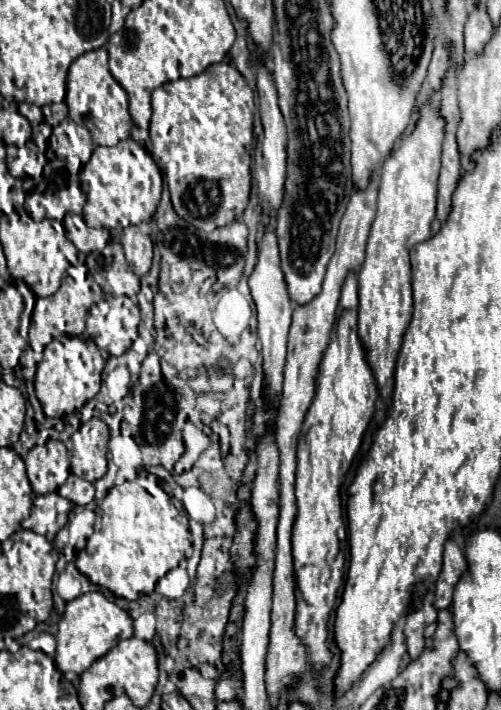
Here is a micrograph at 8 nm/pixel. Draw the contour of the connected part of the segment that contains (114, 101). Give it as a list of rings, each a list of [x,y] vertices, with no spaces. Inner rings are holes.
[[[98,48],[78,56],[70,70],[68,70],[68,84],[66,84],[66,106],[70,110],[70,118],[76,124],[84,124],[94,144],[98,146],[112,146],[120,140],[130,138],[132,118],[128,112],[128,94],[126,90],[114,80],[108,70],[108,52],[106,48]]]

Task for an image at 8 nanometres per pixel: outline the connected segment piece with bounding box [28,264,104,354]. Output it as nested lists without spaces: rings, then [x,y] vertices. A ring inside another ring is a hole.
[[[85,264],[70,266],[67,269],[67,276],[63,279],[56,294],[48,296],[48,298],[36,298],[28,332],[30,347],[40,354],[54,339],[53,334],[57,334],[57,336],[80,336],[85,330],[86,317],[90,306],[103,298],[104,292],[89,275]]]

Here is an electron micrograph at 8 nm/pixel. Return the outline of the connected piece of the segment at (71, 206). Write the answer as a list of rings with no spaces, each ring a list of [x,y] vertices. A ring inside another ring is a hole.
[[[70,182],[51,193],[33,191],[26,195],[25,208],[33,220],[55,219],[62,221],[68,212],[82,214],[86,195],[79,182]]]

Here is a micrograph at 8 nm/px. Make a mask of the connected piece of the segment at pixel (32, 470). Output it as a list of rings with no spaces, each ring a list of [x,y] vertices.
[[[50,440],[45,445],[35,446],[24,458],[24,463],[36,494],[56,492],[70,474],[70,454],[60,440]]]

